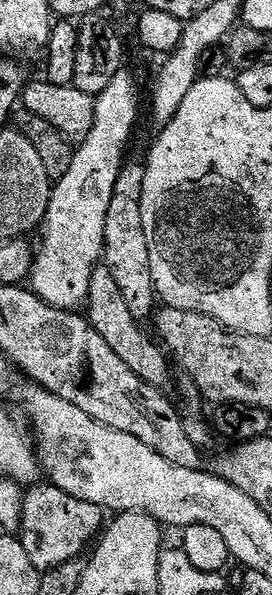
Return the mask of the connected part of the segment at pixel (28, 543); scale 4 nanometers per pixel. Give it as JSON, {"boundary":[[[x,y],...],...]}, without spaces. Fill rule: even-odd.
{"boundary":[[[48,482],[32,485],[24,497],[19,539],[23,542],[23,550],[27,550],[27,558],[31,558],[32,564],[43,574],[78,559],[82,555],[80,552],[98,539],[107,520],[99,506],[71,498],[71,494]]]}

